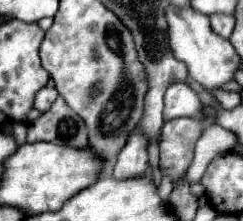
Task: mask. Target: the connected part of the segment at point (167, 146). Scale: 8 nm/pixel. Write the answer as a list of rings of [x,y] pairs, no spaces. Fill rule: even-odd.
[[[174,118],[162,126],[160,166],[172,180],[178,180],[190,166],[194,144],[202,134],[202,126],[194,118]]]

